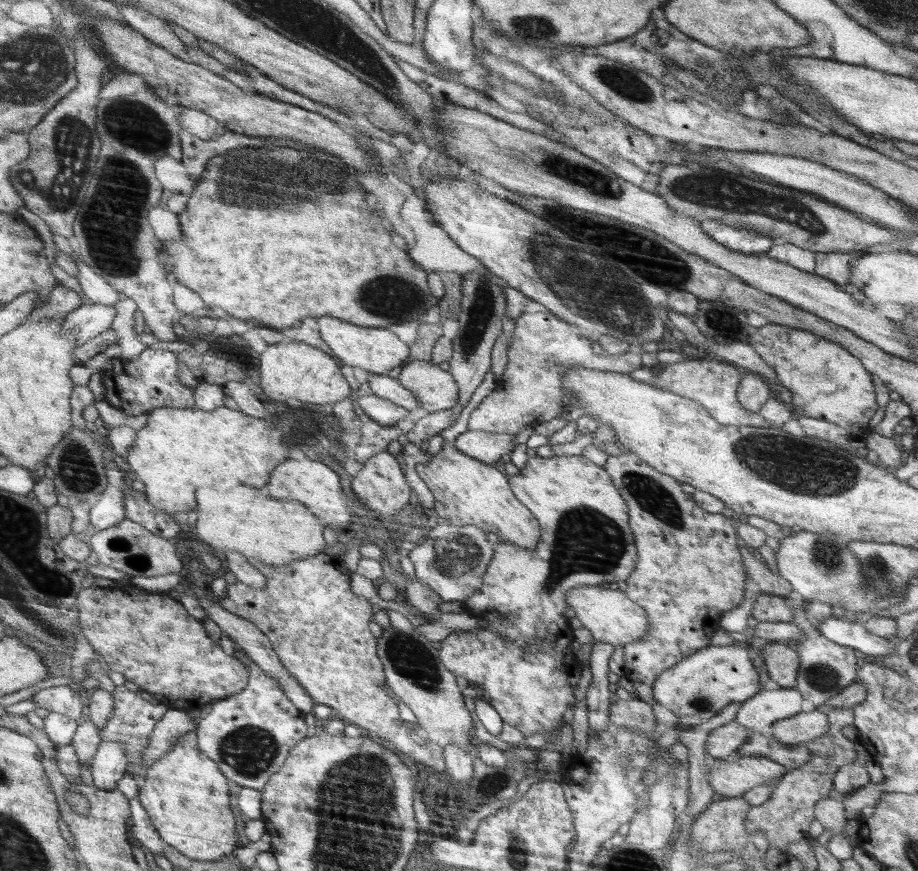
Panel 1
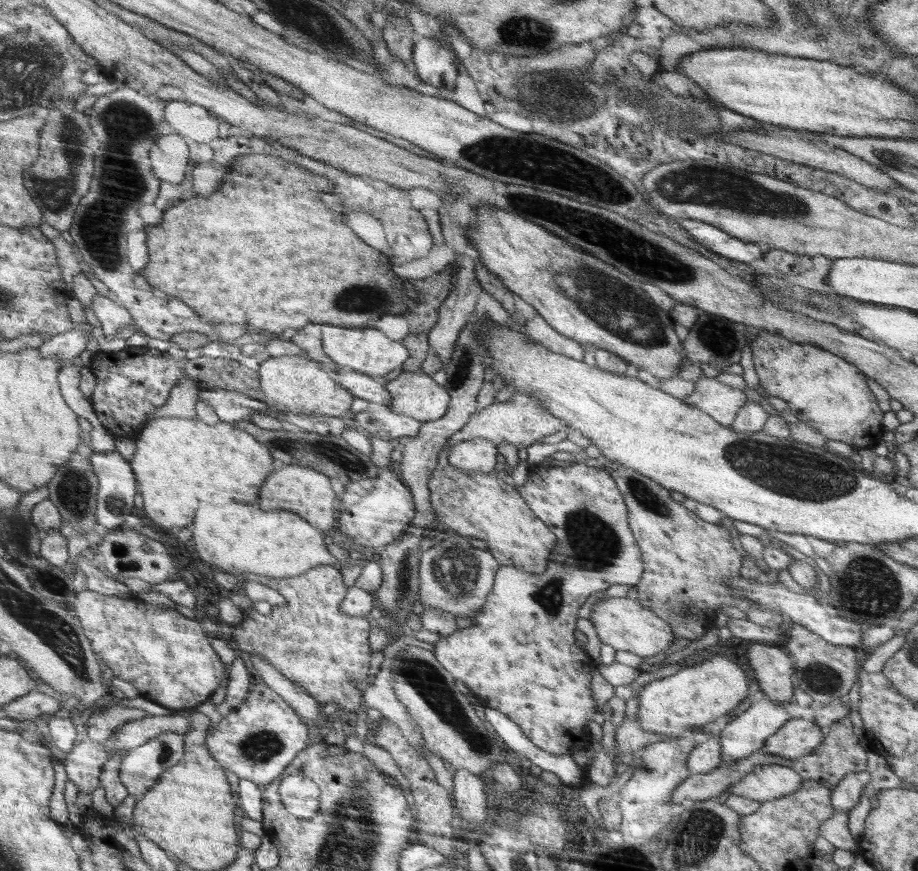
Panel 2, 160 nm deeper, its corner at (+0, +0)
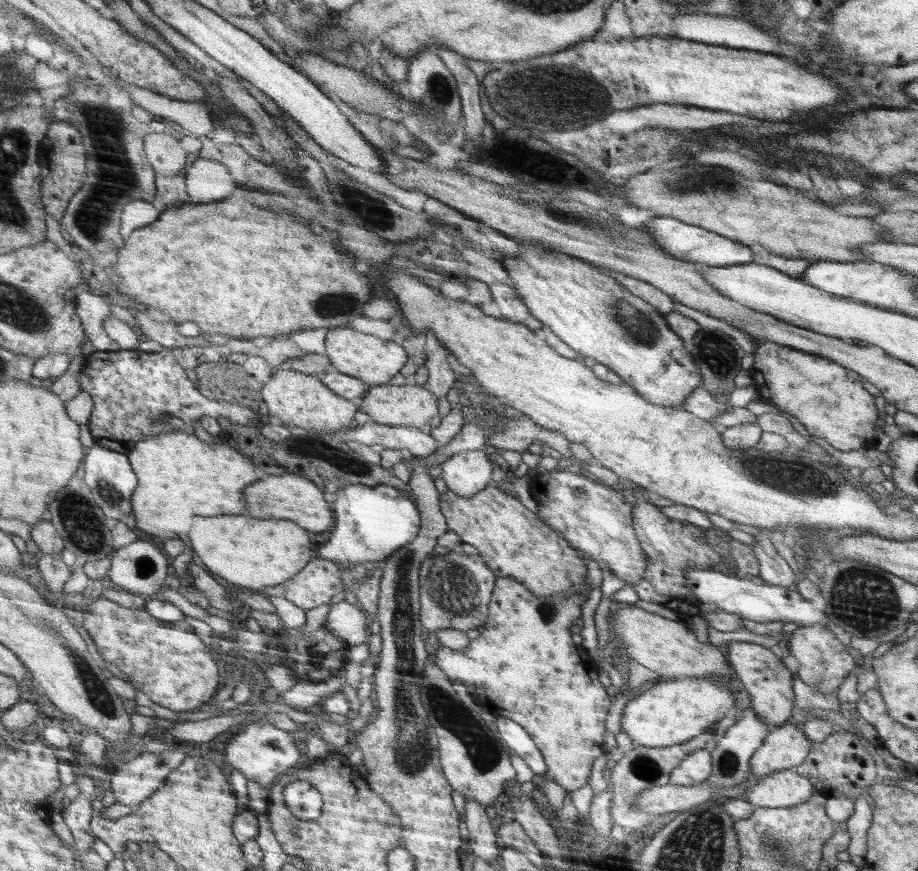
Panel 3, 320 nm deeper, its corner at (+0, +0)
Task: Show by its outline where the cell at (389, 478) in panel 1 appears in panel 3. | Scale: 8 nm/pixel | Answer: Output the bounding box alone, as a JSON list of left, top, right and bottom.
[318,486,421,569]

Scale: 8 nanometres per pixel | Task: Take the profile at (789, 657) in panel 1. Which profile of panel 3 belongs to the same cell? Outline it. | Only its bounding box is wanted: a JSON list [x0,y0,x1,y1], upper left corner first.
[728,642,796,730]

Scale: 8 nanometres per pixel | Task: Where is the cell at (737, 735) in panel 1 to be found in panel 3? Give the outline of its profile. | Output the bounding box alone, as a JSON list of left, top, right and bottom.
[670,748,712,786]

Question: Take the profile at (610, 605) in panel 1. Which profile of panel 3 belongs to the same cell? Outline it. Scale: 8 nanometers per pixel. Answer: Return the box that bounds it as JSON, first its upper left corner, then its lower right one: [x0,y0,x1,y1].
[614,604,730,681]

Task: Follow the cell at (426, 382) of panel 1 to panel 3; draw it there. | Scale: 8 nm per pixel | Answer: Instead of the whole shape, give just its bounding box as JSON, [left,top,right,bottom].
[359,385,441,434]

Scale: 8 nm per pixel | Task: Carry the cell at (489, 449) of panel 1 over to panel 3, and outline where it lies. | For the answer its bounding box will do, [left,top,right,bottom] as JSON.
[441,448,492,498]

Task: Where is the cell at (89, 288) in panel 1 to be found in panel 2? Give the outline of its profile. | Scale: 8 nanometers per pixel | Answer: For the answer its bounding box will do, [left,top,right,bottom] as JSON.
[91,292,132,339]

